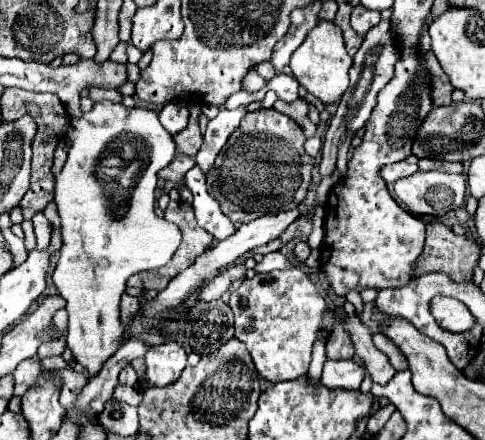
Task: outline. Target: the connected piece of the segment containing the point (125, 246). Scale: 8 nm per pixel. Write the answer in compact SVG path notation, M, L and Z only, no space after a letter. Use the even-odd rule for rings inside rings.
M110 101L96 103L90 113L74 119L68 129L68 139L72 141L68 159L62 171L54 177L52 201L56 203L56 211L60 215L62 249L52 281L58 293L66 299L66 343L76 363L80 363L86 373L94 377L122 343L124 325L120 321L118 305L128 277L166 265L182 241L178 227L154 213L154 191L158 179L156 175L160 169L174 161L176 143L172 135L162 129L158 113L144 107L126 109L124 105L114 105ZM126 133L136 133L142 140L137 141L135 136L126 136ZM122 142L130 143L134 149L136 147L133 144L138 144L136 150L141 149L141 157L136 159L146 158L146 163L144 169L138 173L140 177L134 183L134 189L130 189L126 213L118 217L110 213L114 203L106 199L102 183L94 177L94 167L98 165L100 155L108 149L119 149L122 156Z

